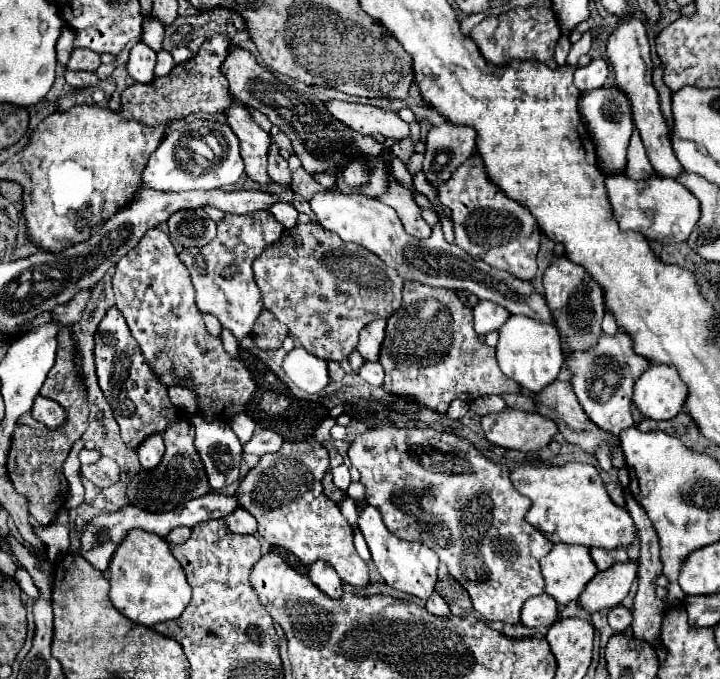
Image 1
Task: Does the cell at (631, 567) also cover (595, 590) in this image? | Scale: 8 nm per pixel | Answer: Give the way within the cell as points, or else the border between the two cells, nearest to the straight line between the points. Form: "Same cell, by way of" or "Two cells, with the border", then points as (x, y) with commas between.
Same cell, by way of (610, 581)

